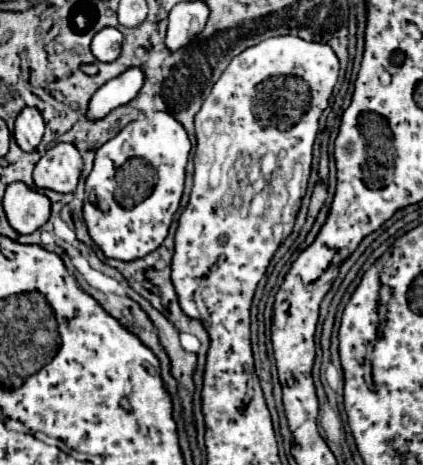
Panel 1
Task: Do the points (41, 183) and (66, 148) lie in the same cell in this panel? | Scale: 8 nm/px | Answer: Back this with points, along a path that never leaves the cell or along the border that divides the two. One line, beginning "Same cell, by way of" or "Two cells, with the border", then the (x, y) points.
Same cell, by way of (47, 178), (56, 161)

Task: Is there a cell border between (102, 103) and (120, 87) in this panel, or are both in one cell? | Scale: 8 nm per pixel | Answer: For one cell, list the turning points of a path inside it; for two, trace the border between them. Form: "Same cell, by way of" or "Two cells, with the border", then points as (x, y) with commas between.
Same cell, by way of (111, 95)

